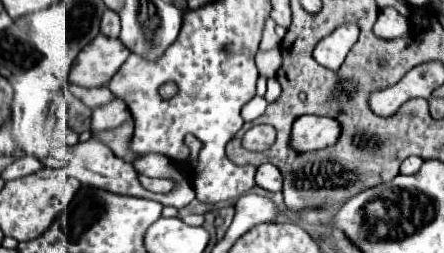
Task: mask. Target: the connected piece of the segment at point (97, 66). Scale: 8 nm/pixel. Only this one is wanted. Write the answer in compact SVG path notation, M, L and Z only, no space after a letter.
M98 34L76 56L76 62L70 72L70 82L82 88L106 86L128 56L130 52L120 46L120 40L112 40Z

